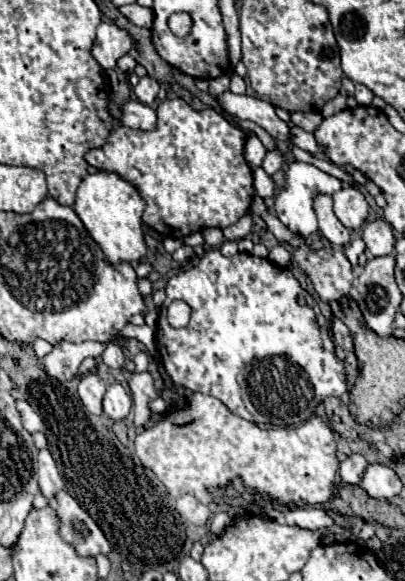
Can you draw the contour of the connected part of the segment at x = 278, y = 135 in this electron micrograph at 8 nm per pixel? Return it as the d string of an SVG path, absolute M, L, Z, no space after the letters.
M230 90L226 94L222 94L222 98L218 98L218 102L228 114L244 118L244 120L252 120L258 126L262 126L276 140L290 142L292 126L276 116L272 104L268 104L260 98L254 98L254 96L246 96L246 94L238 96L238 94L232 94Z

